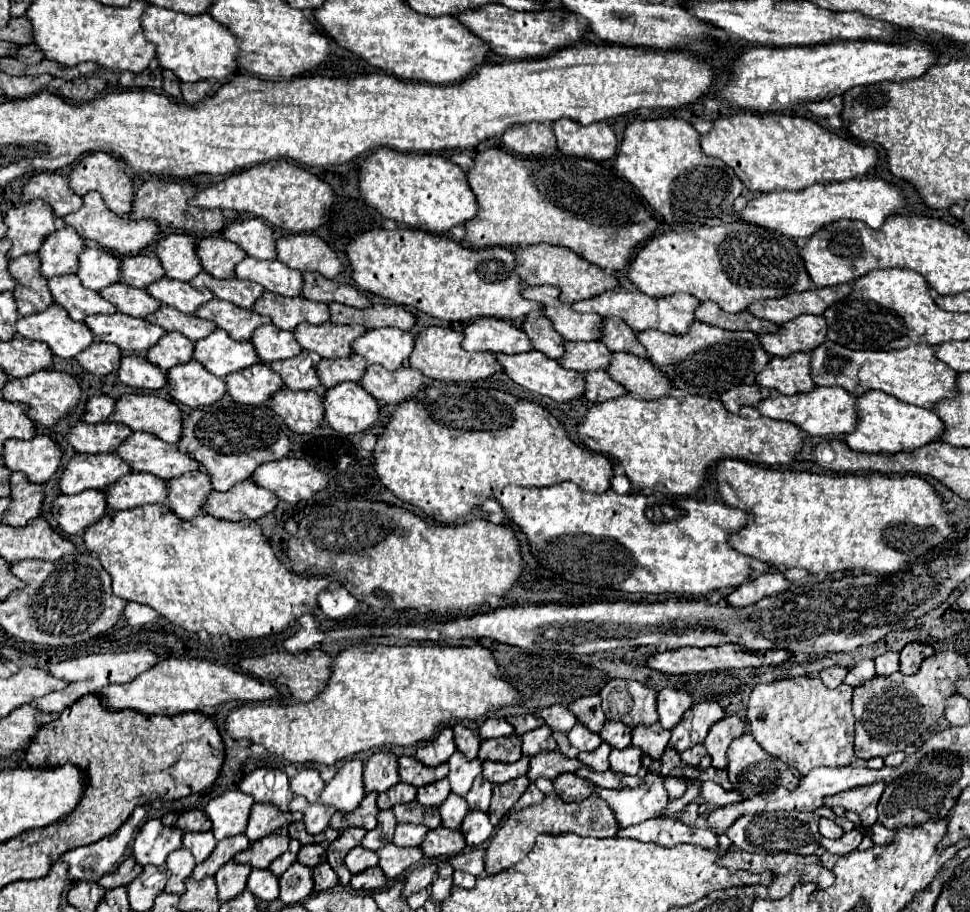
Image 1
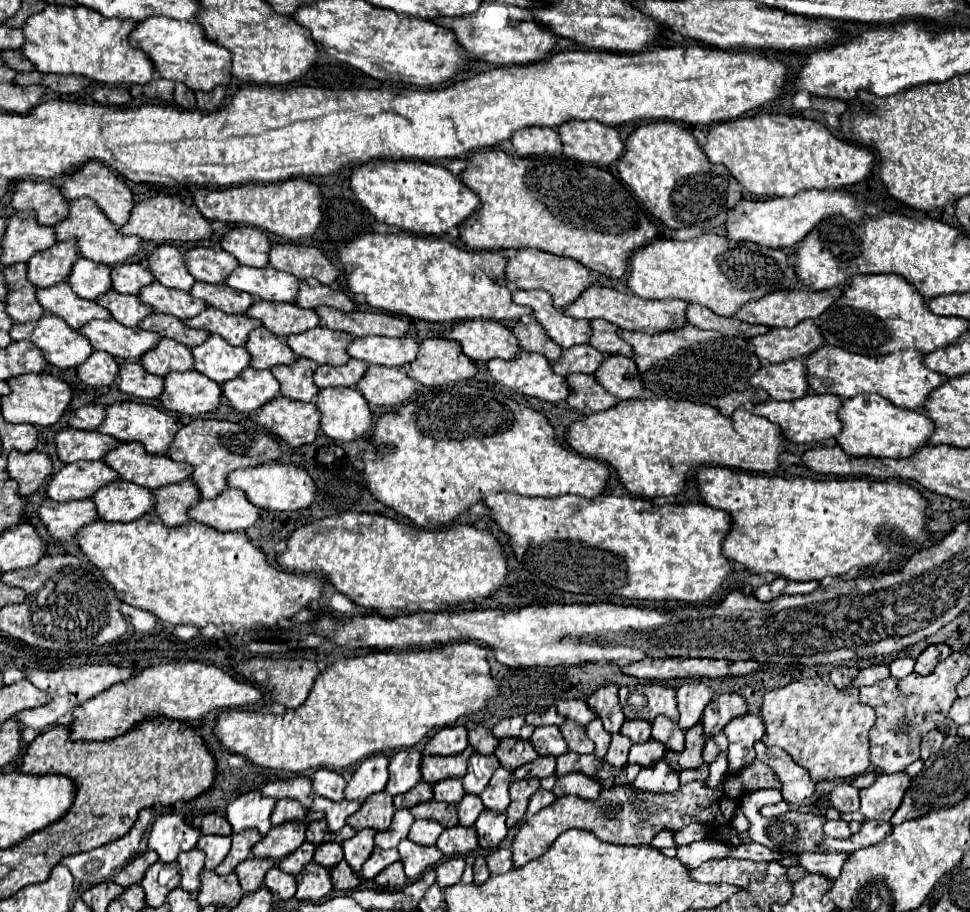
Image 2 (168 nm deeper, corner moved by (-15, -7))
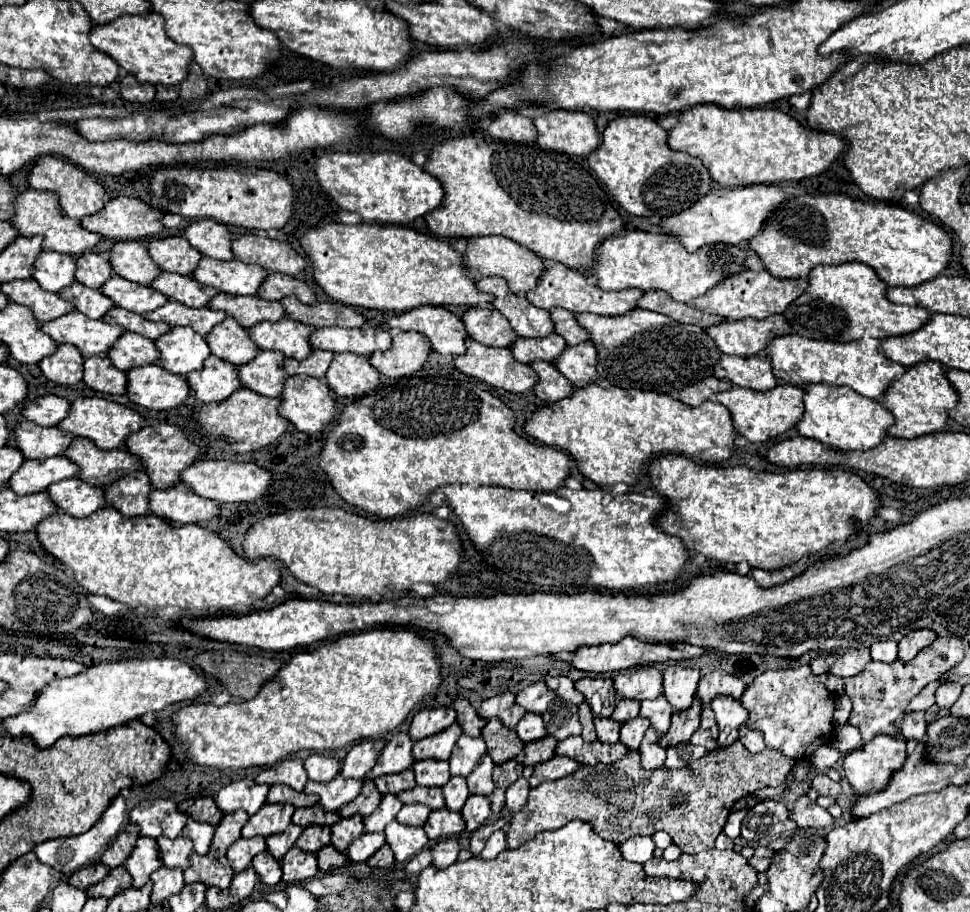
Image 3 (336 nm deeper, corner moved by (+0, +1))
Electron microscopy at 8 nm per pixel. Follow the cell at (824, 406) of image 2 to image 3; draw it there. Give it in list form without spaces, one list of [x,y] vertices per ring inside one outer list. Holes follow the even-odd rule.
[[[781,384],[769,392],[731,388],[727,392],[719,392],[715,396],[715,400],[721,402],[731,412],[733,424],[741,436],[745,436],[749,442],[767,442],[767,440],[777,438],[783,432],[787,432],[799,424],[799,418],[805,412],[803,396],[805,396],[803,388],[791,386],[791,384]]]

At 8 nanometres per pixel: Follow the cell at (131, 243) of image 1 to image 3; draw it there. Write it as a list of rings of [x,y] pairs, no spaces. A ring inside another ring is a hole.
[[[29,188],[29,190],[25,190],[17,196],[15,206],[17,206],[17,214],[11,220],[11,224],[15,224],[15,228],[19,230],[21,236],[35,236],[35,234],[45,236],[45,240],[43,240],[45,250],[71,254],[71,256],[81,256],[81,254],[93,250],[97,246],[97,242],[101,240],[101,236],[81,228],[79,220],[73,220],[73,218],[65,216],[65,212],[61,212],[61,204],[59,204],[55,192]]]

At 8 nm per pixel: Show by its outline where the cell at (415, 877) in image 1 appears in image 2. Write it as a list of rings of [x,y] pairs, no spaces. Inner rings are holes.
[[[462,856],[446,858],[444,862],[440,862],[440,864],[436,866],[436,874],[438,874],[436,884],[438,884],[440,888],[446,888],[446,886],[452,886],[452,884],[460,882],[464,868],[466,868],[466,862],[464,862]]]

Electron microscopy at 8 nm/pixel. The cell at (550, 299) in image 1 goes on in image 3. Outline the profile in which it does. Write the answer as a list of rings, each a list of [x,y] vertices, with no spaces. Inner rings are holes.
[[[481,278],[477,280],[481,292],[495,296],[493,306],[509,320],[511,328],[523,338],[543,338],[553,334],[553,318],[547,310],[533,306],[525,296],[509,292],[507,280],[501,278]]]

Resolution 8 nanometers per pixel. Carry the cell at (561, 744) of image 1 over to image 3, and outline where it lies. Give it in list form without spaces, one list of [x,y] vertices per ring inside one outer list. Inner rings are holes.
[[[555,698],[551,702],[547,712],[543,714],[543,720],[545,720],[545,728],[547,728],[549,736],[553,736],[557,740],[565,740],[569,736],[579,736],[581,734],[577,706],[569,704],[561,698]]]

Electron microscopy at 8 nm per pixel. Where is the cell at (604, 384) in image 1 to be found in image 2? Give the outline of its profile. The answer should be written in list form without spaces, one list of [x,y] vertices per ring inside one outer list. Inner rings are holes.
[[[568,374],[566,376],[570,394],[566,398],[568,406],[576,410],[592,410],[600,412],[606,408],[612,408],[616,404],[616,398],[608,394],[592,374]]]

